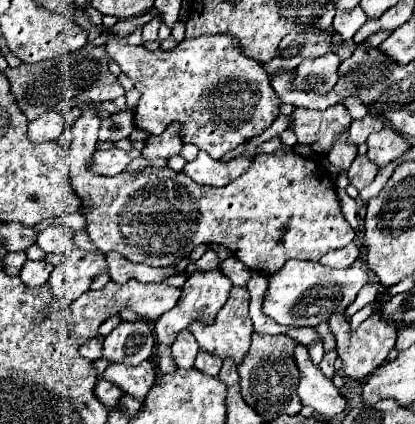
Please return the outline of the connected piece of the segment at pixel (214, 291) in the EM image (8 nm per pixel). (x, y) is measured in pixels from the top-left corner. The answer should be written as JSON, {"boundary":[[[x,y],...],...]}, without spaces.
{"boundary":[[[216,268],[216,270],[210,270],[210,272],[194,272],[188,280],[186,280],[186,284],[184,284],[184,288],[182,288],[182,296],[180,296],[180,302],[176,304],[176,308],[172,308],[172,310],[168,310],[168,312],[164,312],[164,316],[160,316],[158,320],[156,320],[156,324],[154,324],[154,330],[156,330],[156,364],[158,364],[158,372],[162,372],[162,374],[172,374],[178,366],[176,366],[176,362],[172,360],[172,354],[168,352],[168,348],[172,346],[172,340],[176,340],[176,334],[178,332],[182,332],[182,330],[186,330],[188,328],[188,324],[192,324],[192,322],[196,322],[196,320],[200,320],[202,324],[212,324],[212,320],[214,320],[214,316],[218,314],[218,310],[226,304],[226,300],[228,300],[228,292],[230,292],[230,288],[232,288],[232,282]]]}

